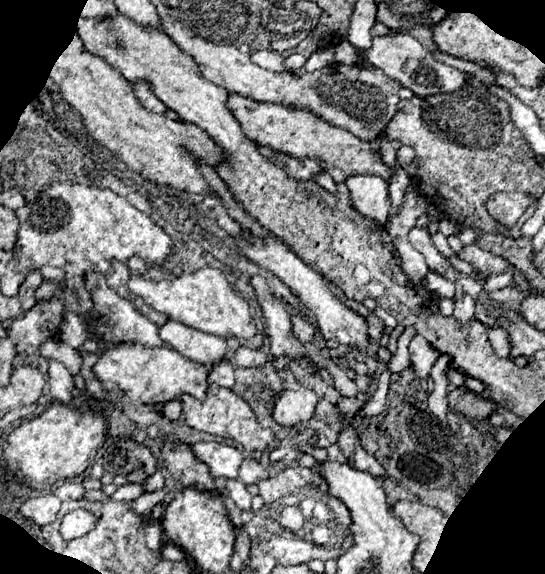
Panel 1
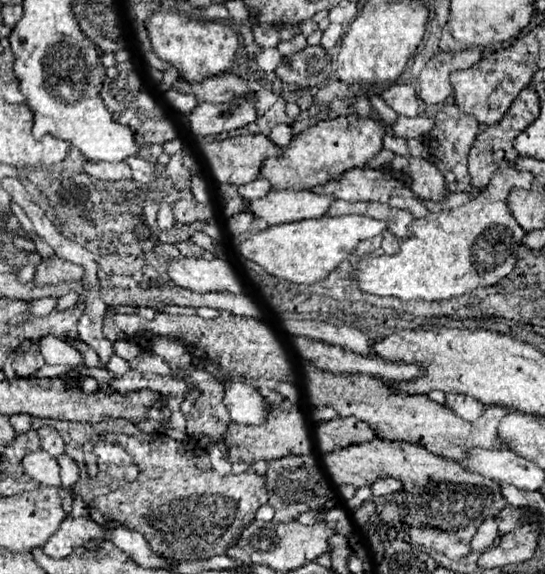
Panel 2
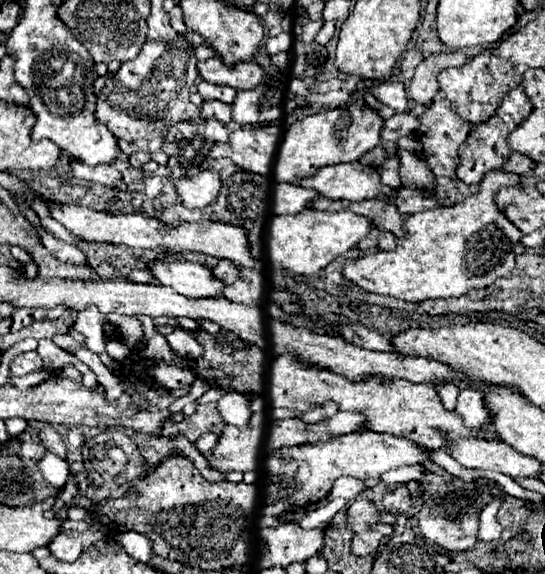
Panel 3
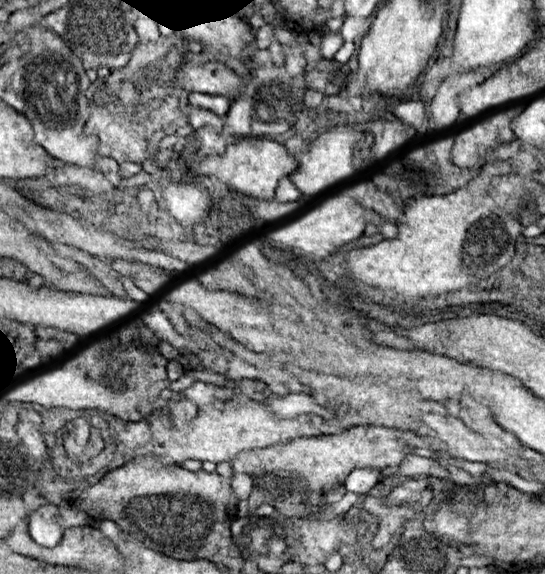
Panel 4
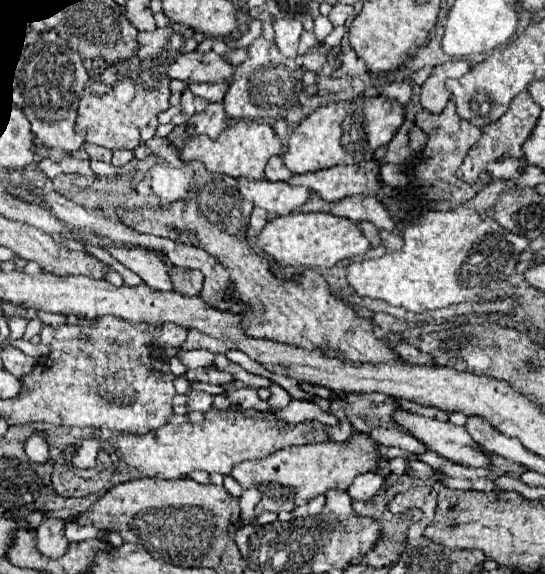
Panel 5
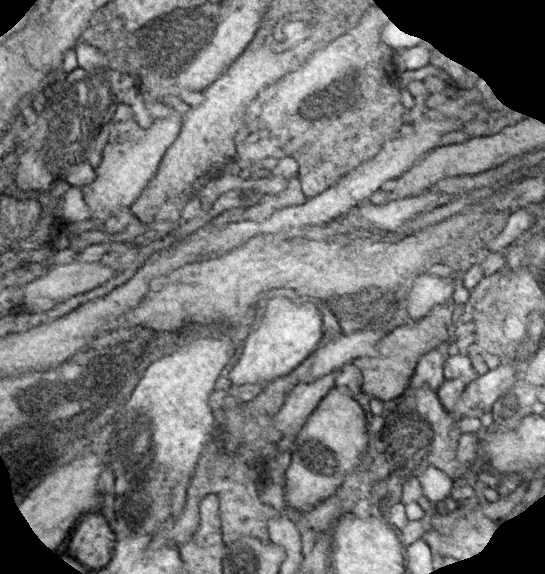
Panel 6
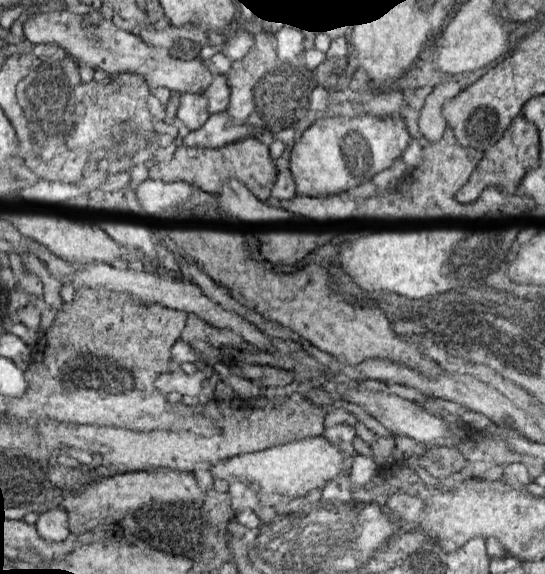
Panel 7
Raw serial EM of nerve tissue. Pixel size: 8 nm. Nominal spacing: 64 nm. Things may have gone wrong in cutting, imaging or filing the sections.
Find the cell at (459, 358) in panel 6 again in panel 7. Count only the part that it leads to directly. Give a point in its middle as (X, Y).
(192, 110)

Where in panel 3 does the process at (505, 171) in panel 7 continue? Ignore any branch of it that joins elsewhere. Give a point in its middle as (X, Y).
(486, 150)

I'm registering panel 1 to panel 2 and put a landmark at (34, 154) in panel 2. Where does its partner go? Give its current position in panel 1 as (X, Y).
(428, 521)

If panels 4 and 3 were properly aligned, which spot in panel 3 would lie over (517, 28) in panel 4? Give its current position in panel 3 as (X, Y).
(496, 15)

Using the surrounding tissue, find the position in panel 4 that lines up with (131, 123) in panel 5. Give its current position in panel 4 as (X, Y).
(136, 134)

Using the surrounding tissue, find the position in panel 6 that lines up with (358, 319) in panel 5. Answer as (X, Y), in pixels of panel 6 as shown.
(188, 322)

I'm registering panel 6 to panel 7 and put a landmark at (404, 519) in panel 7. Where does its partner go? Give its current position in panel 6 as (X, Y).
(13, 202)

